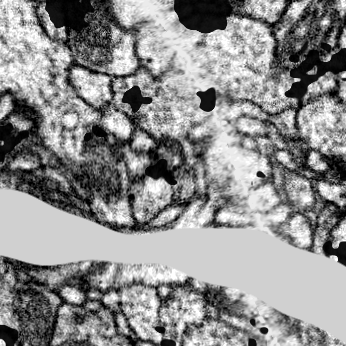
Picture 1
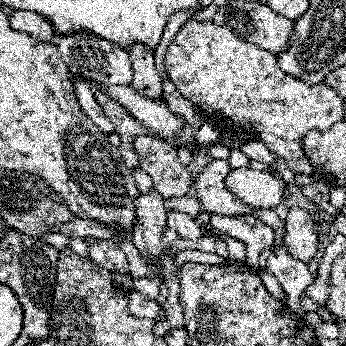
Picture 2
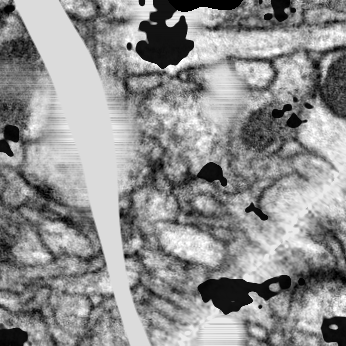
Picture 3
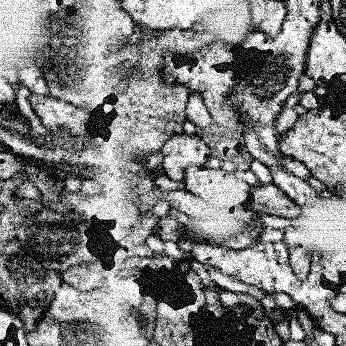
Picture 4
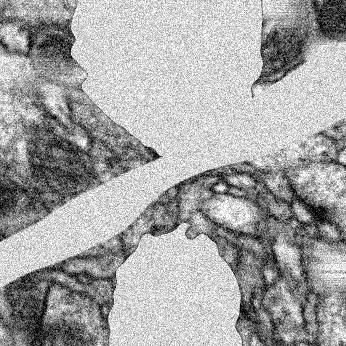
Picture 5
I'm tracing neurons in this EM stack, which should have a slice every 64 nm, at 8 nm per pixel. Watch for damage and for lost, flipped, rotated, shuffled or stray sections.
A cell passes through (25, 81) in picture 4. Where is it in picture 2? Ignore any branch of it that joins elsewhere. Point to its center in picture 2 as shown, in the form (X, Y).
(28, 23)

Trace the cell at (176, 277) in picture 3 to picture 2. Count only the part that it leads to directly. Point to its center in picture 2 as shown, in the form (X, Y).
(250, 231)

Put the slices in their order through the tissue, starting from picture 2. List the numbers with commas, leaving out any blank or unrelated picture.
2, 5, 1, 3, 4

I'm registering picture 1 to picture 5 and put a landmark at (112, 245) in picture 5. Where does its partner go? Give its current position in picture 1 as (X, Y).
(126, 222)

